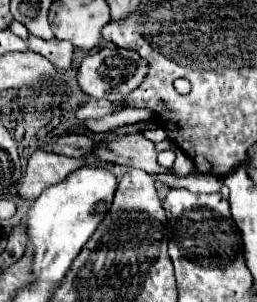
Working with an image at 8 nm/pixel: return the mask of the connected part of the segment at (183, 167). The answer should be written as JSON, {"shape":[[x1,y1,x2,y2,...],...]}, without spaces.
{"shape":[[175,149,175,155,177,155,177,159,175,159,175,163,167,169,167,173,175,175,175,177,187,177,187,175,191,175,191,171,193,171,193,161,191,161,191,157,187,157,181,149]]}

